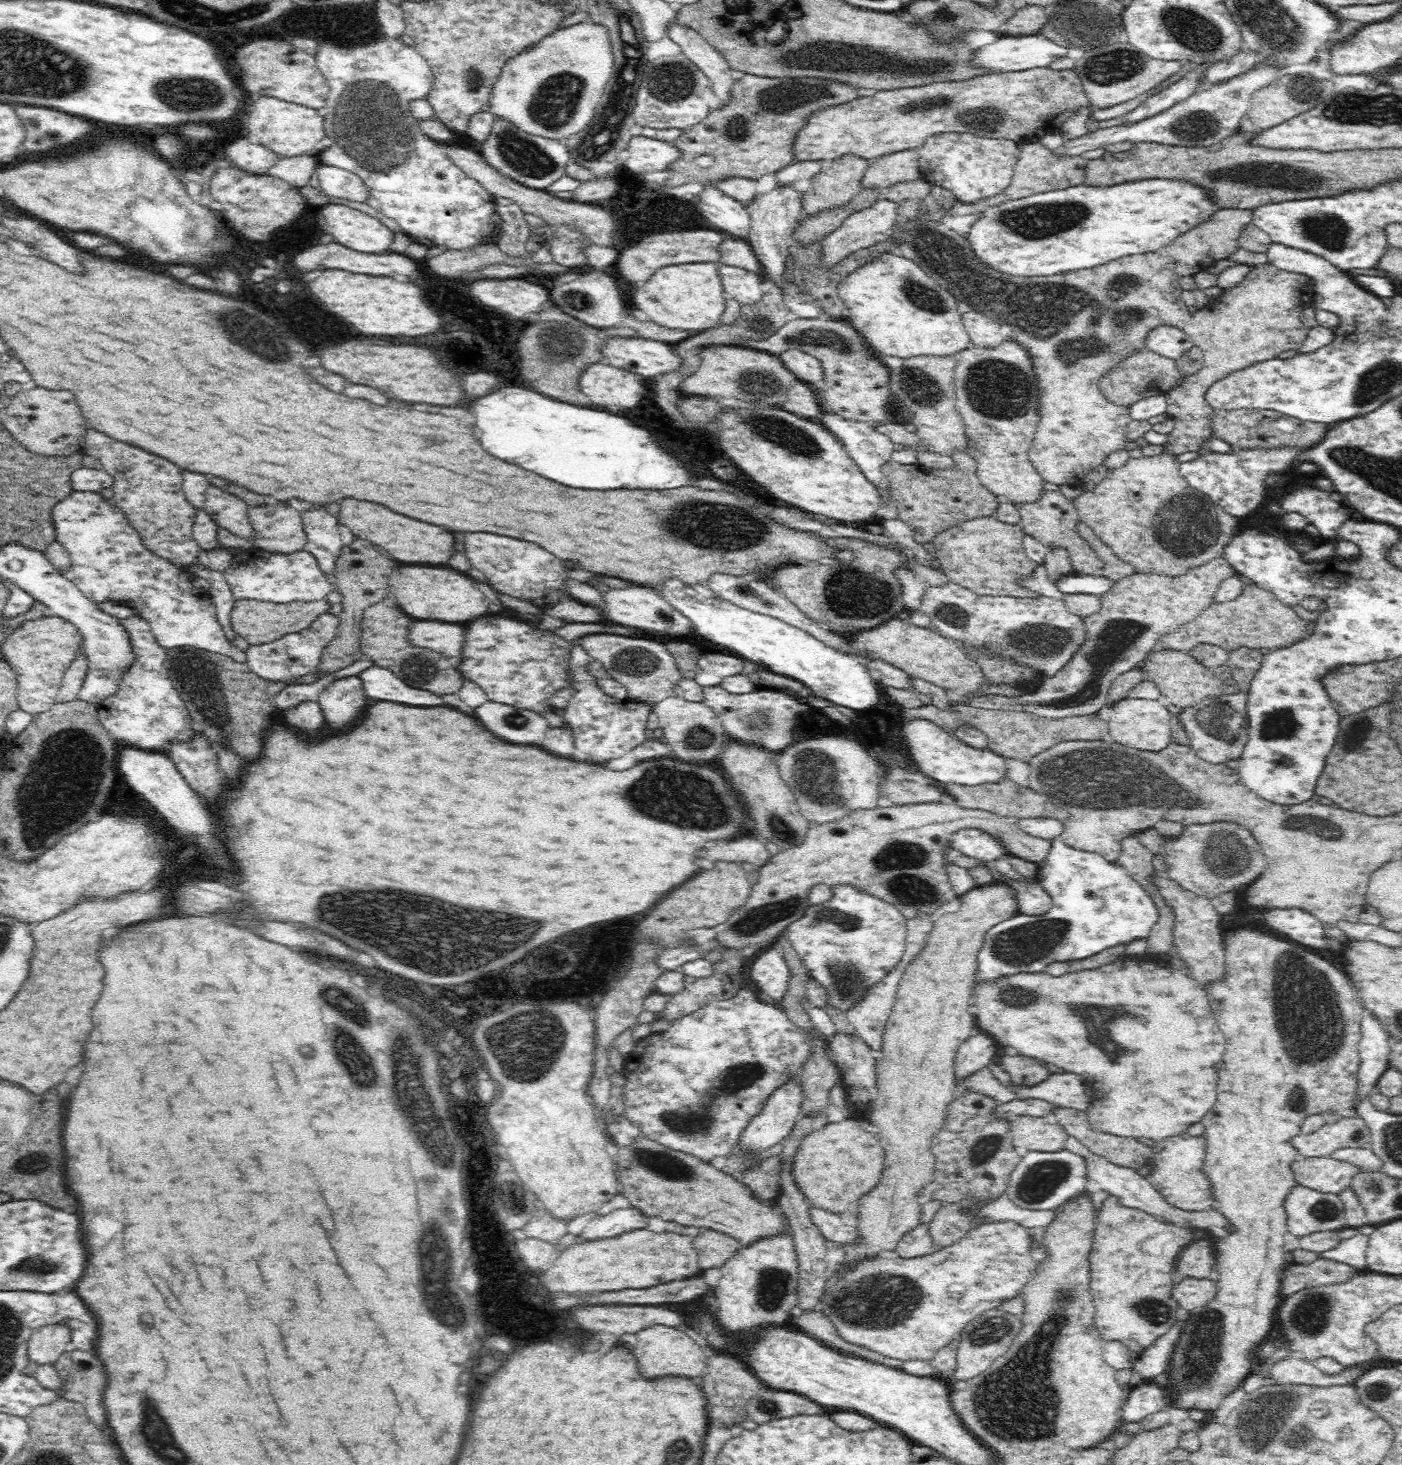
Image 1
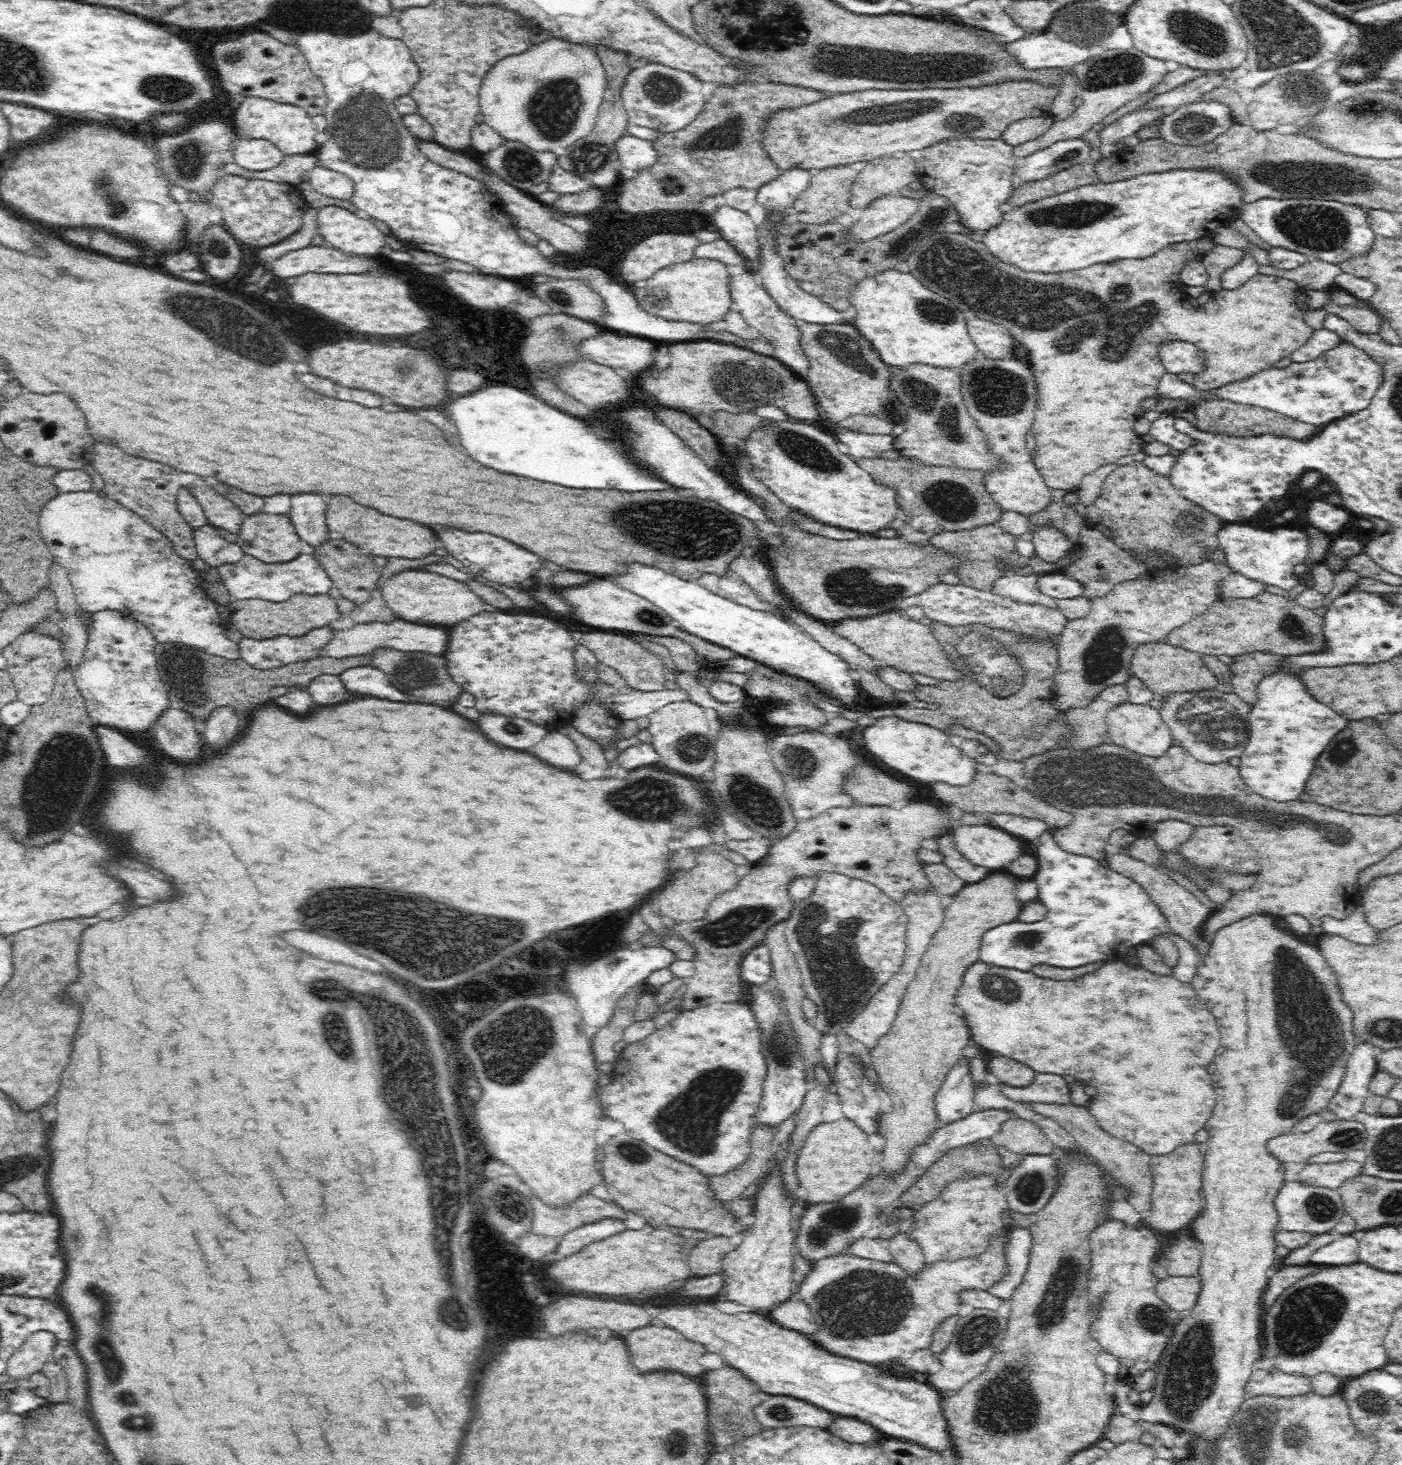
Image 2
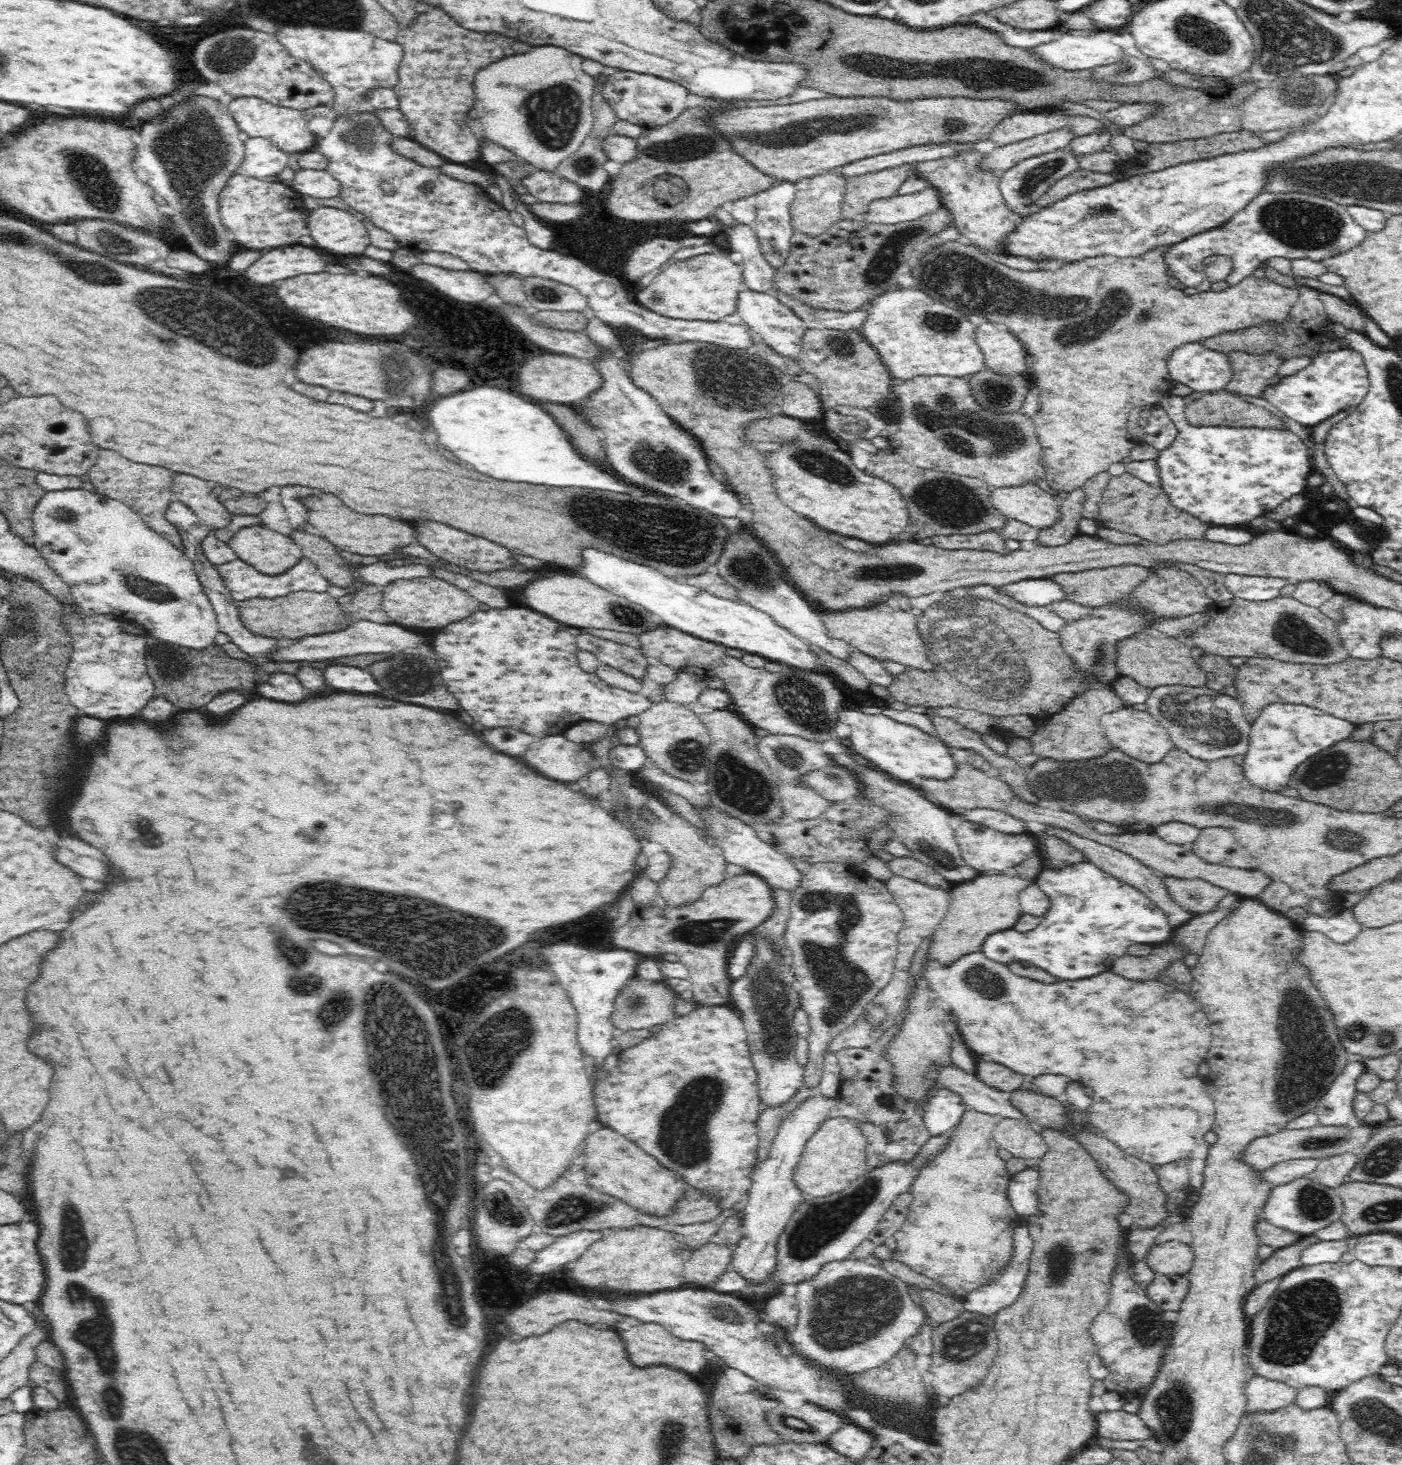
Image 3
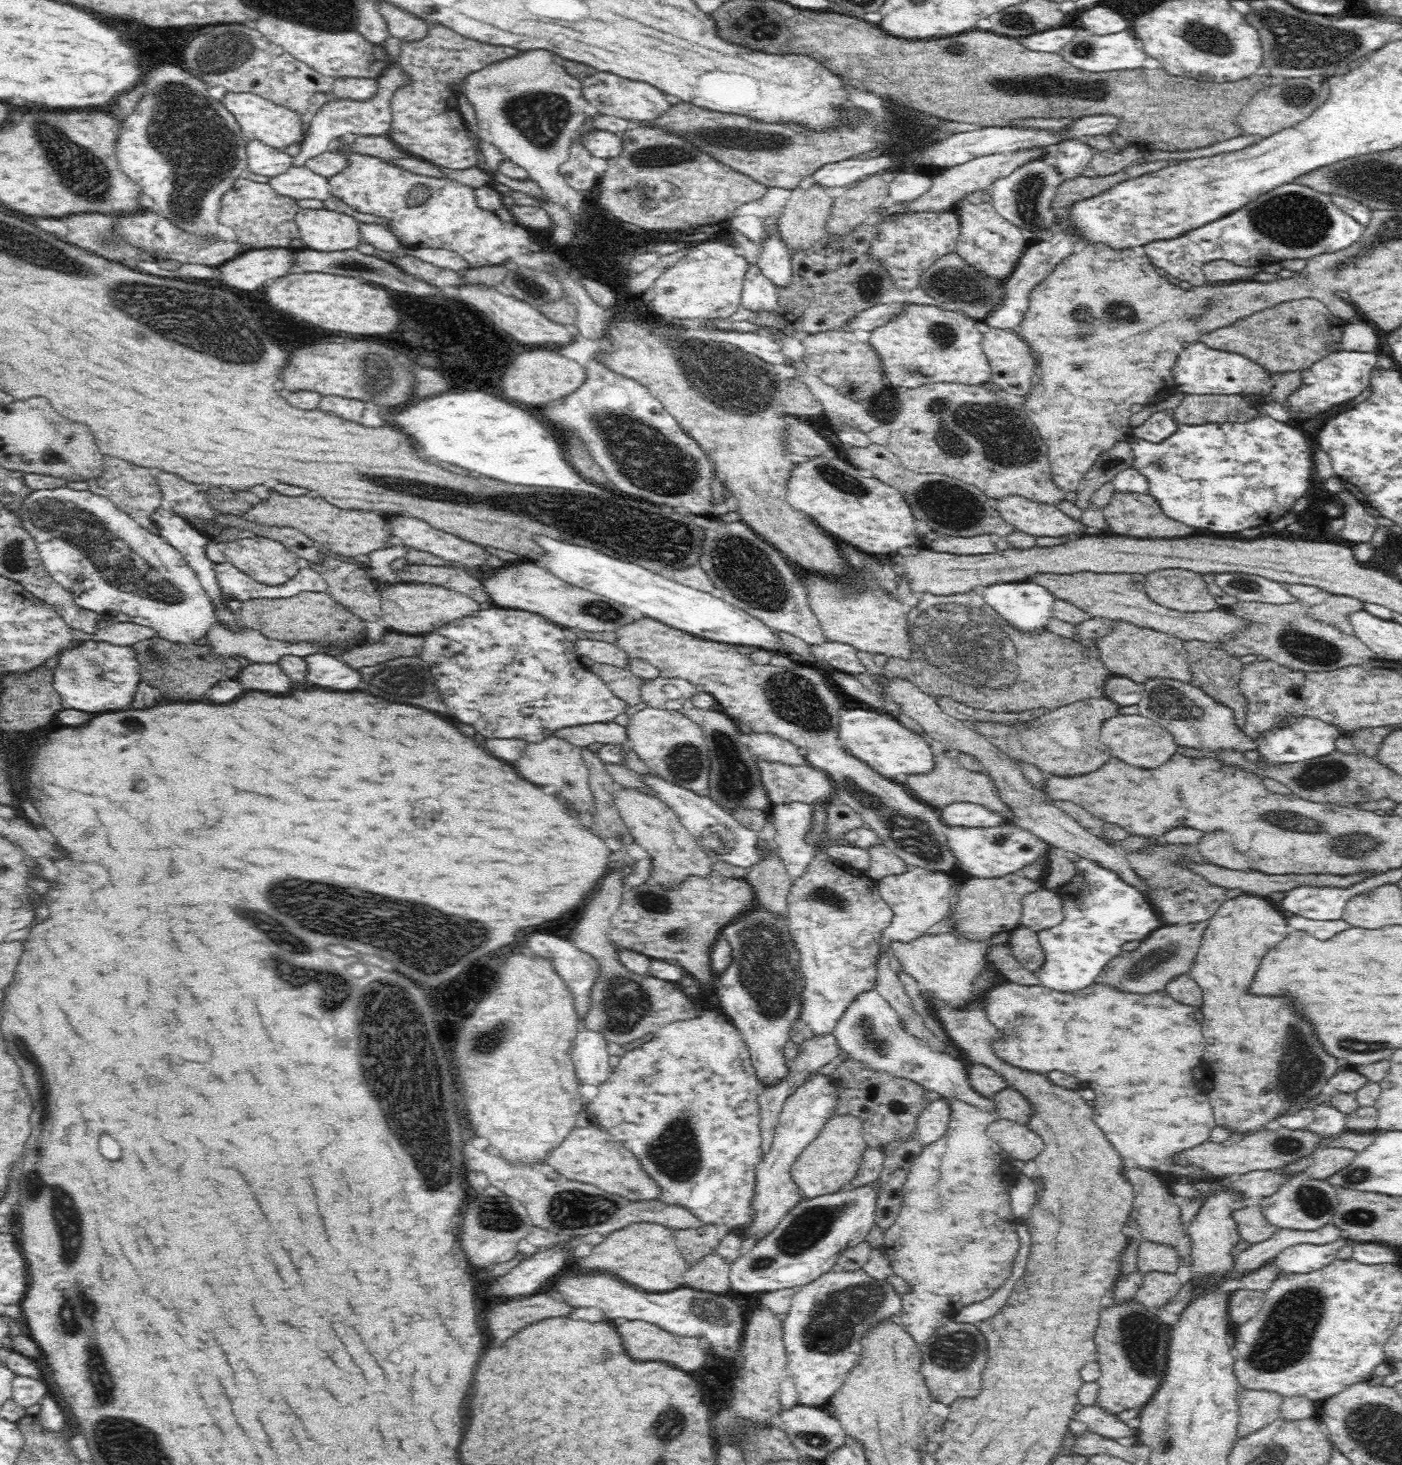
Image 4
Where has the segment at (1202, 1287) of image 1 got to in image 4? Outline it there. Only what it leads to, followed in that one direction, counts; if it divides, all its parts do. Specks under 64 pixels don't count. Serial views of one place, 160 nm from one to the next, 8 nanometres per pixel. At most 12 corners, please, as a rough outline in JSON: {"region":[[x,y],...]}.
{"region":[[1144,1273],[1132,1299],[1156,1308],[1172,1298],[1181,1284],[1176,1273]]}

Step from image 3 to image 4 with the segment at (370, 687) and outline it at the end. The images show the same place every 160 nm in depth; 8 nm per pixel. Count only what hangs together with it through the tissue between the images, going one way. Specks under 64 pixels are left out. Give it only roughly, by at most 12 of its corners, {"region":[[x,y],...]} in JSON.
{"region":[[318,652],[303,658],[304,680],[332,690],[356,690],[360,674]]}

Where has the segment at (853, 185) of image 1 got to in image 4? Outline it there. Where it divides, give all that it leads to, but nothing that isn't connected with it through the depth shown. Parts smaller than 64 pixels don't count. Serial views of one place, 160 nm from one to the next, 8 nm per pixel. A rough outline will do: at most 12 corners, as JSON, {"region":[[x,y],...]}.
{"region":[[797,187],[776,230],[791,254],[827,236],[828,189]]}

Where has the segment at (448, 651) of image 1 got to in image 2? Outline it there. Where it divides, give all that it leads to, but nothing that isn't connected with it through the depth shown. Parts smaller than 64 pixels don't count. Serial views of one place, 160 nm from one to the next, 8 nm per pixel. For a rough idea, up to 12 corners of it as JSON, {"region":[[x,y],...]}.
{"region":[[396,619],[333,630],[320,656],[442,655],[444,630]]}

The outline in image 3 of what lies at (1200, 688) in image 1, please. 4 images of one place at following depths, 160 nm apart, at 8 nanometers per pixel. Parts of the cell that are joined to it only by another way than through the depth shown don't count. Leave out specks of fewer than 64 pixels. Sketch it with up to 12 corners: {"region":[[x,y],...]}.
{"region":[[1178,638],[1116,642],[1121,676],[1148,689],[1206,686]]}

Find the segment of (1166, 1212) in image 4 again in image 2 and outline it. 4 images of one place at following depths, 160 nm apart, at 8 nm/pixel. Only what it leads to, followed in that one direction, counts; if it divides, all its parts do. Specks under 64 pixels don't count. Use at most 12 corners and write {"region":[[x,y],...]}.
{"region":[[1030,1103],[1058,1124],[1140,1214],[1152,1208],[1151,1157],[1108,1135],[1089,1110]]}

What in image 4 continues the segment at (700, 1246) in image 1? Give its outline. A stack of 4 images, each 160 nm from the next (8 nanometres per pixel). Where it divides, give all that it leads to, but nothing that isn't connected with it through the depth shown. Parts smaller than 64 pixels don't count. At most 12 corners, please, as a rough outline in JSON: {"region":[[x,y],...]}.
{"region":[[717,1254],[704,1256],[685,1272],[684,1286],[725,1295],[729,1268]]}

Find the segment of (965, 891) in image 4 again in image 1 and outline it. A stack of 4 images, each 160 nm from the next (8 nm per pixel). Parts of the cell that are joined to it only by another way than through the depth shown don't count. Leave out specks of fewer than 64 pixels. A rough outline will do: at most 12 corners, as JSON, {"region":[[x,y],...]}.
{"region":[[979,885],[908,964],[875,1064],[878,1184],[840,1263],[893,1251],[956,1097],[984,934],[1019,912]]}

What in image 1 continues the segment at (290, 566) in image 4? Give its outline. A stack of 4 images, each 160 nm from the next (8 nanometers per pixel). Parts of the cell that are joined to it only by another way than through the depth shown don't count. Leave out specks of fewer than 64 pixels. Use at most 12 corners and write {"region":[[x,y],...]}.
{"region":[[277,502],[248,508],[250,548],[294,554],[301,514]]}

